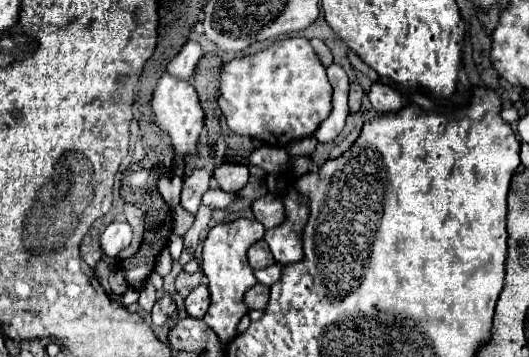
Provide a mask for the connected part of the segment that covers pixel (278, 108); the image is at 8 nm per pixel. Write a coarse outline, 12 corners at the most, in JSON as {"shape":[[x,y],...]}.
{"shape":[[305,37],[221,71],[229,129],[285,147],[329,115]]}

